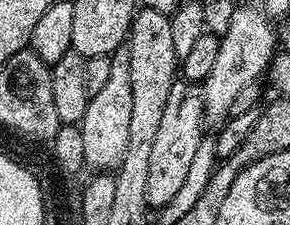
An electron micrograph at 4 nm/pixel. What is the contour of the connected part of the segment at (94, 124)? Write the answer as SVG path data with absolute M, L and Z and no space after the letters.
M123 47L110 54L112 68L108 83L101 91L90 94L88 111L80 123L84 135L84 159L94 171L114 171L124 159L128 147L128 122L132 119L132 67L129 48Z

